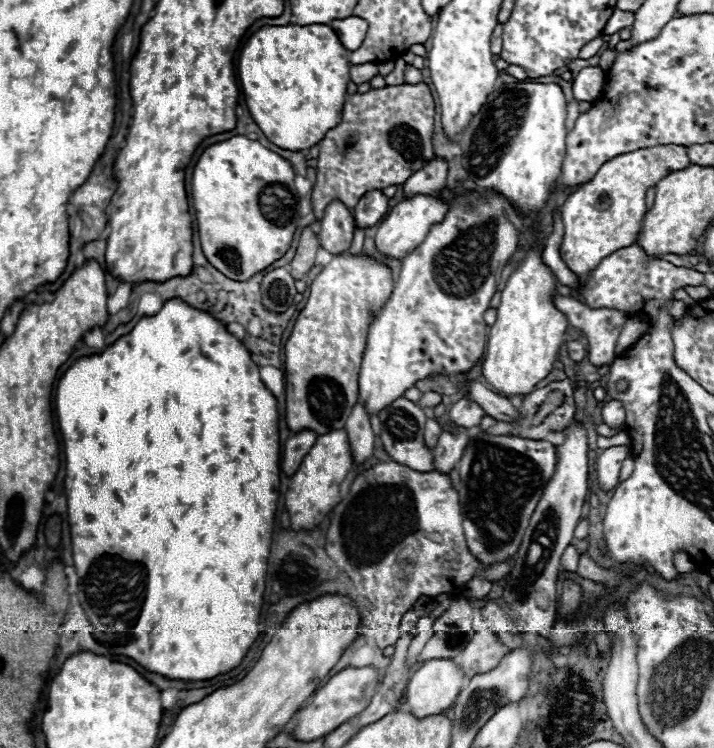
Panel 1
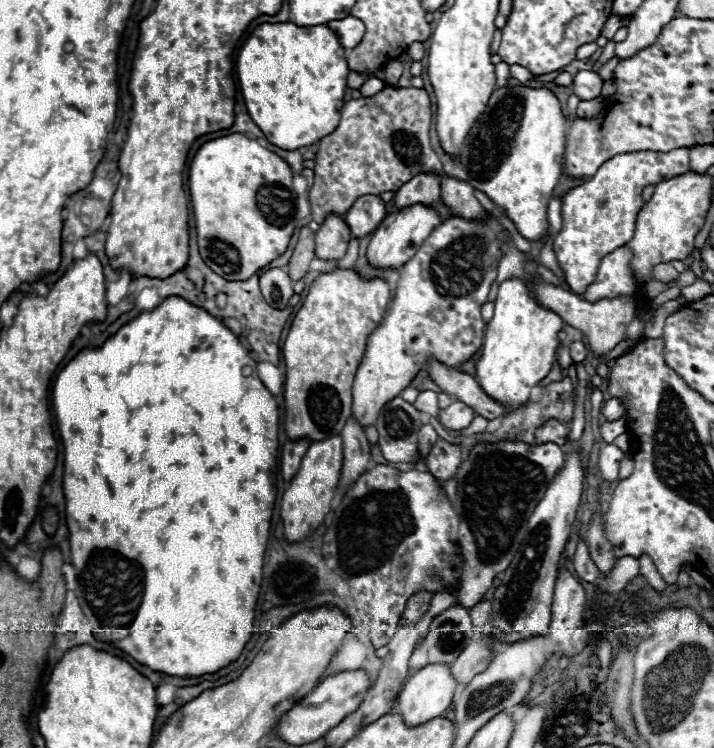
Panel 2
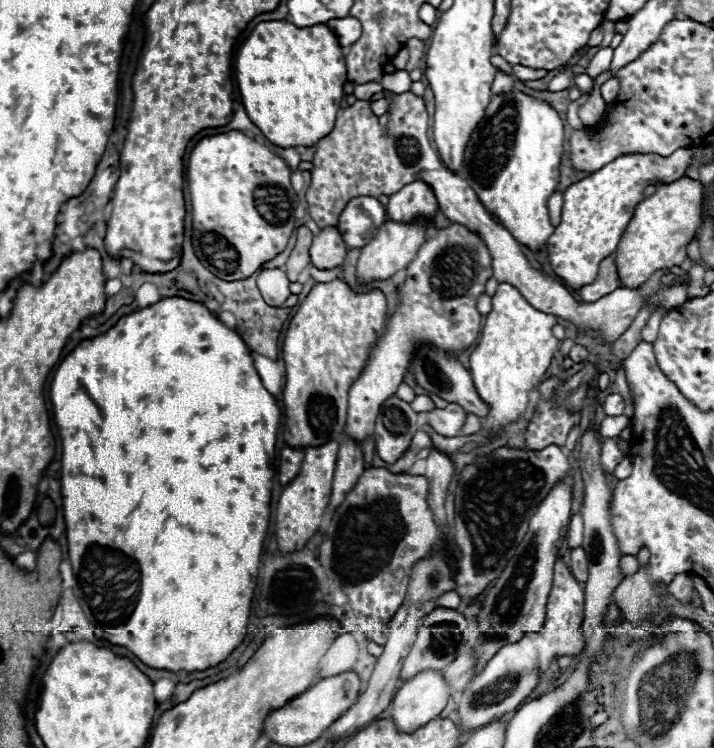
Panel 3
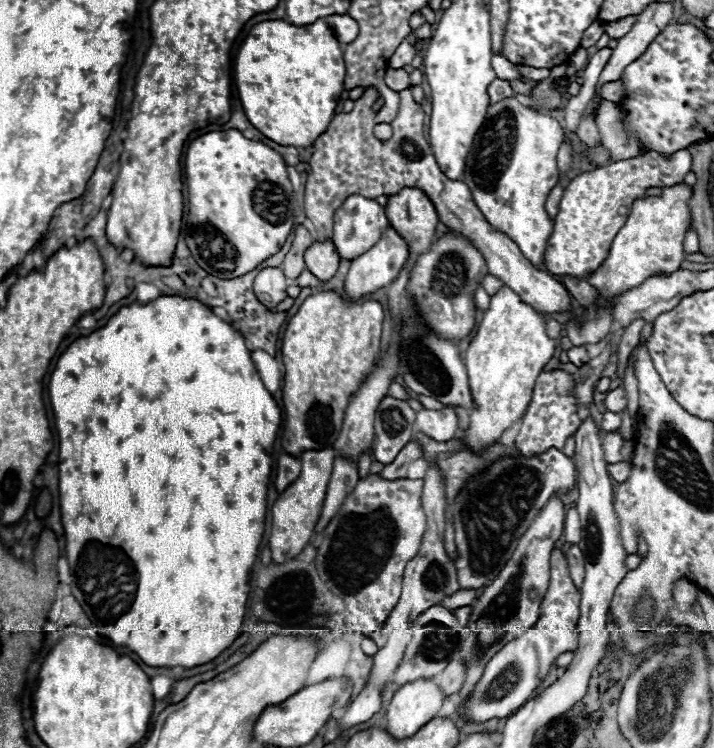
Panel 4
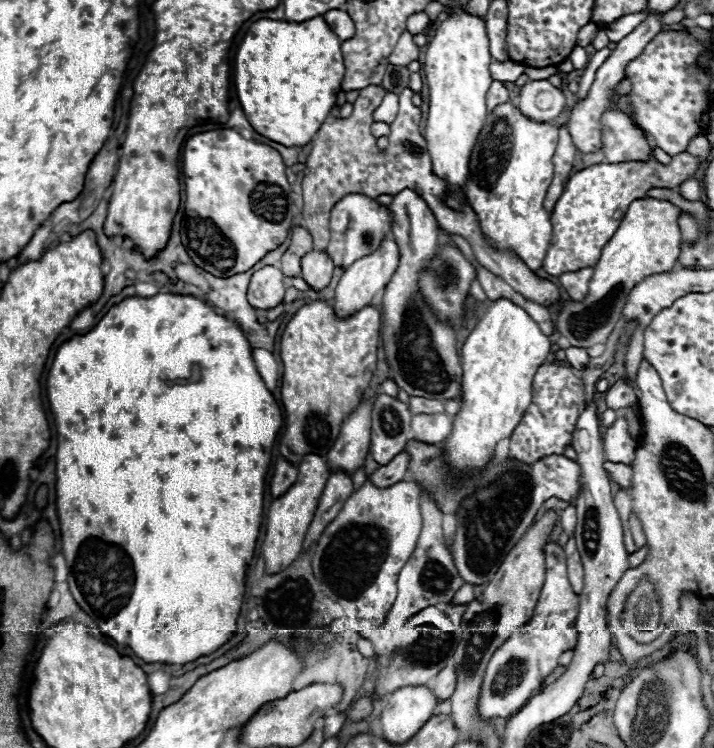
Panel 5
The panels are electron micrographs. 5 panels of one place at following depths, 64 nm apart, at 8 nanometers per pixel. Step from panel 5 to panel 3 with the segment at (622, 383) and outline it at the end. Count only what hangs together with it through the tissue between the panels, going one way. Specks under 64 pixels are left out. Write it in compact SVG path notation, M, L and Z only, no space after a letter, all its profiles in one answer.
M610 394L610 396L606 396L606 402L602 408L610 416L620 416L624 412L624 398L620 394Z

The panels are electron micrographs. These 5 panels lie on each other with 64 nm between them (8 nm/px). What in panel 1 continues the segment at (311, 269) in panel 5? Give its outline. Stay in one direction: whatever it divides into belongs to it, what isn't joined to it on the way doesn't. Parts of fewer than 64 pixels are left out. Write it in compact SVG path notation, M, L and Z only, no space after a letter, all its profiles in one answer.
M332 202L326 208L320 224L322 224L320 234L318 234L320 246L334 256L344 254L350 248L352 238L354 238L354 230L356 230L352 210L340 202Z

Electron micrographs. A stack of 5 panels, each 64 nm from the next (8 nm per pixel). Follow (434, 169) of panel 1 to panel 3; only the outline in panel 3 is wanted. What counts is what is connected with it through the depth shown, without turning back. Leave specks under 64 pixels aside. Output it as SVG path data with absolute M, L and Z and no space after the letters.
M420 180L406 184L402 190L392 194L390 202L386 204L388 218L400 224L410 224L414 220L434 222L436 212L438 212L438 202L430 186L426 186Z

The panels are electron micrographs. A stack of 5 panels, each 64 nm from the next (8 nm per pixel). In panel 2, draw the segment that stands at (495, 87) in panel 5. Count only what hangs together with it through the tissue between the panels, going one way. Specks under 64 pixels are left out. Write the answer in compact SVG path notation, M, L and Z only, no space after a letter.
M500 62L496 64L496 88L504 88L510 80L510 70L508 70L508 64L506 62Z

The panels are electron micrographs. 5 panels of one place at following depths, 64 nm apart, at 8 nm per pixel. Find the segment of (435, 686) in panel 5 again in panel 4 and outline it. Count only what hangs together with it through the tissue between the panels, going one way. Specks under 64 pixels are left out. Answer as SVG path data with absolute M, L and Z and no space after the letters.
M452 662L434 678L434 682L440 686L444 696L452 696L460 690L464 676L466 676L466 666L462 662Z

